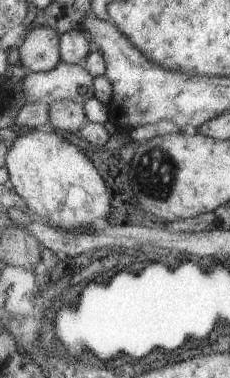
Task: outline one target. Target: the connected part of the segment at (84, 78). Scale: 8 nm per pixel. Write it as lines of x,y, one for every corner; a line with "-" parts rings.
61,60
48,72
32,72
24,77
23,91
28,102
48,105
57,100
84,104
93,98
93,76
85,67

